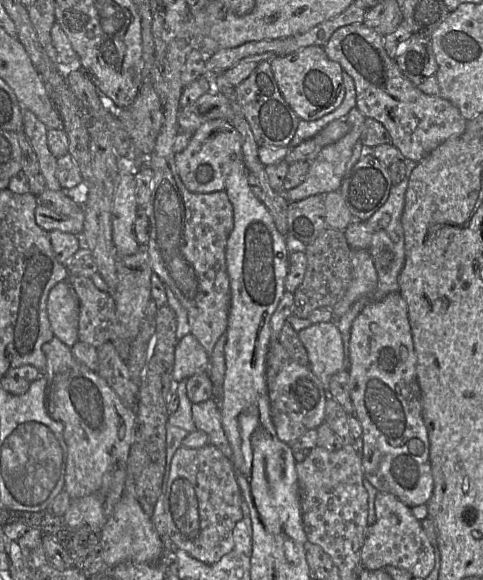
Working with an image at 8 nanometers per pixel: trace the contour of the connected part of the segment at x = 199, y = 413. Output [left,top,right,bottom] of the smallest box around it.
[192,398,233,461]

